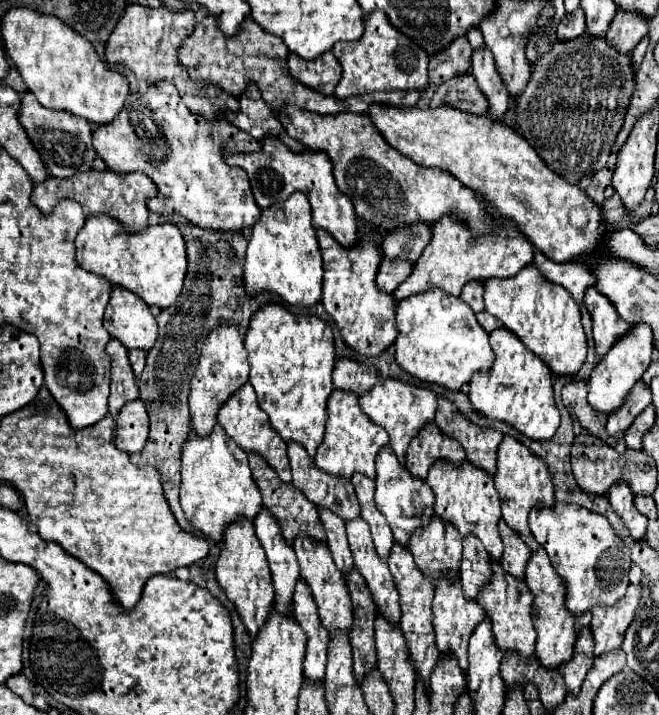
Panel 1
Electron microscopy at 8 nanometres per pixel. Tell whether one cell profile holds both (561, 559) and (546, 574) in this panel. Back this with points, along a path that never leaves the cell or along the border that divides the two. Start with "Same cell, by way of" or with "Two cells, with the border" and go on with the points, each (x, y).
Two cells, with the border (539, 546), (544, 547), (554, 569), (565, 581), (567, 606), (572, 615), (576, 616)

